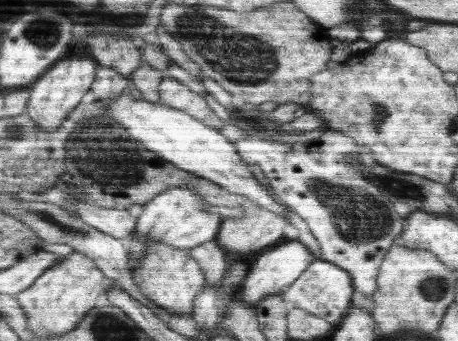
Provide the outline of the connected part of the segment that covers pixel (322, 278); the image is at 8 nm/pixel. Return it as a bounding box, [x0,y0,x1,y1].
[279,258,354,325]

